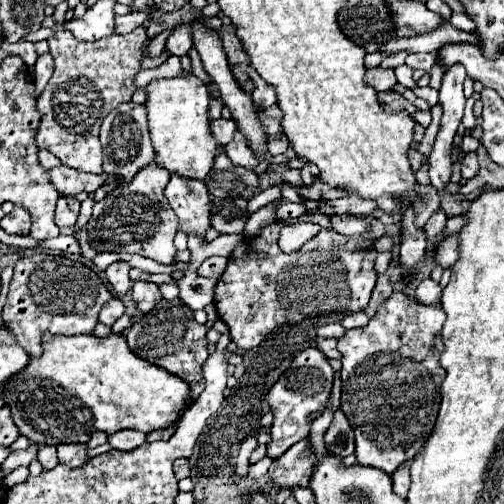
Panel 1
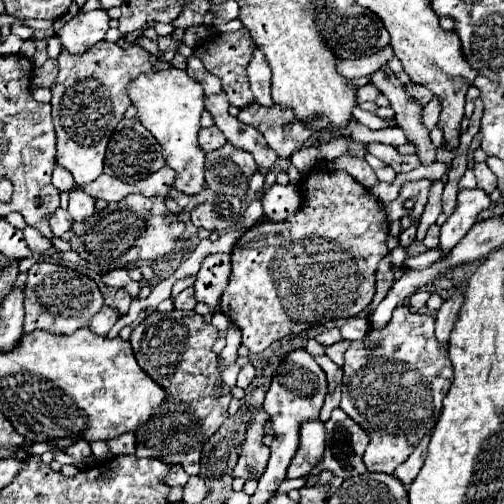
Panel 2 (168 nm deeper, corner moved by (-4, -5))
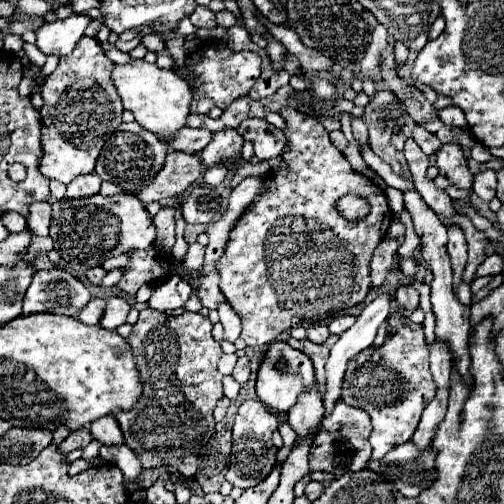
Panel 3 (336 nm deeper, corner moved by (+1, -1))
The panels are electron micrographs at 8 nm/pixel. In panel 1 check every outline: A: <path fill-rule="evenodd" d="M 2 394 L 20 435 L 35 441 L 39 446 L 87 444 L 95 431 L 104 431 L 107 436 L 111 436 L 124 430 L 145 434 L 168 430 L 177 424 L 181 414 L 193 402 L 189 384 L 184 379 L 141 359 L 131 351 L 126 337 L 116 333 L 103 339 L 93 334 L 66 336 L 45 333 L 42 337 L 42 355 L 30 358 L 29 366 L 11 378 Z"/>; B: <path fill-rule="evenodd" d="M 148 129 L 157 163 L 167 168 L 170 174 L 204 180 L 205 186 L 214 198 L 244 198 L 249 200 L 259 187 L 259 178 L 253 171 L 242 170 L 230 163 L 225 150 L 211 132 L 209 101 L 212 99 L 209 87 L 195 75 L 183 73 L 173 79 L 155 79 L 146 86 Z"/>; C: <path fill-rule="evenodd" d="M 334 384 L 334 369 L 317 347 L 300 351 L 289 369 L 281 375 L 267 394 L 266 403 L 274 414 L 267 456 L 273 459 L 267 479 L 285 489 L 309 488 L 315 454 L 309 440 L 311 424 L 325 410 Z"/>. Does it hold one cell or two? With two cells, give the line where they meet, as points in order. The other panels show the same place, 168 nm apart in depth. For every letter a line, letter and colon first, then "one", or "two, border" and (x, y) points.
A: one
B: two, border (222, 149), (215, 154), (212, 169), (204, 180)
C: two, border (308, 439), (305, 438), (293, 443), (273, 460)

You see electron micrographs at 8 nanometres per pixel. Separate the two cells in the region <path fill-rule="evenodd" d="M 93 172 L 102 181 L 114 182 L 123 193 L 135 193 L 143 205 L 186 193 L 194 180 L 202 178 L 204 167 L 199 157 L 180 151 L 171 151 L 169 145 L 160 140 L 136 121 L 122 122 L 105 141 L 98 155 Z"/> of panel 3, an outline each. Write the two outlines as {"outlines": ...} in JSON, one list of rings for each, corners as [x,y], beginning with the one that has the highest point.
{"outlines":[[[[136,121],[122,122],[105,141],[105,145],[98,155],[93,172],[102,181],[114,182],[122,188],[123,193],[133,193],[140,187],[147,186],[163,168],[165,156],[169,152],[169,145],[160,140],[146,128],[140,127]]],[[[169,151],[163,168],[147,186],[140,187],[135,195],[143,205],[186,193],[194,180],[202,178],[204,167],[199,157],[180,151]]]]}

